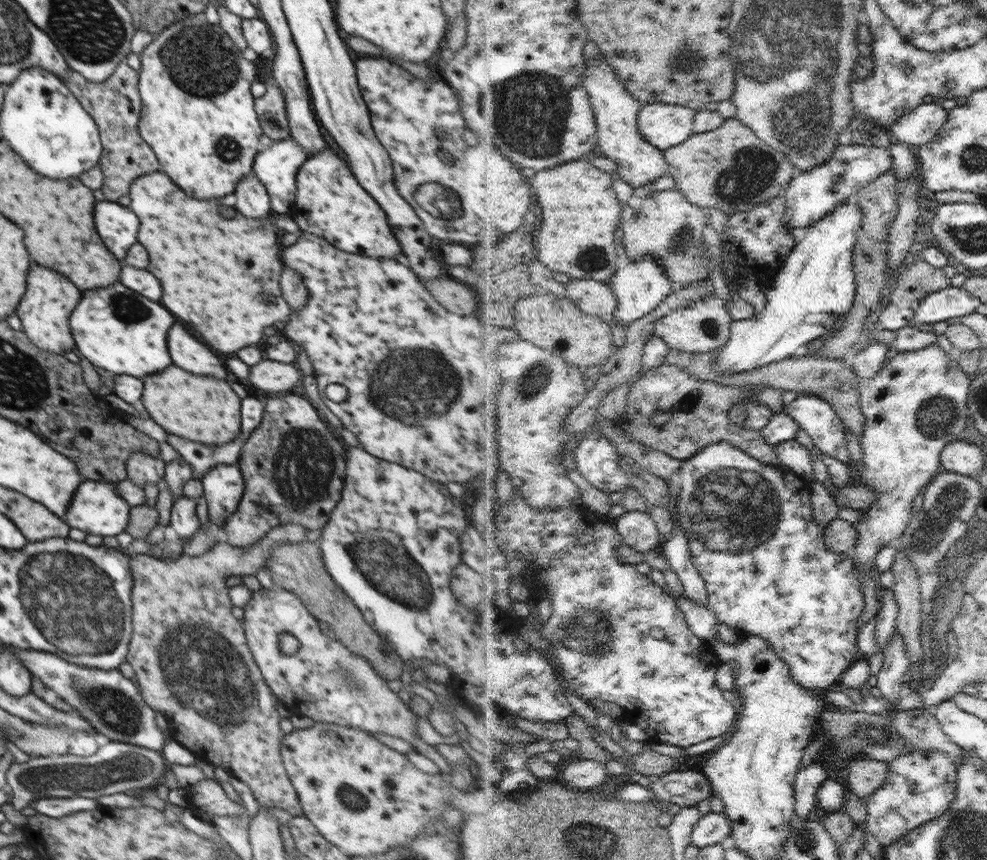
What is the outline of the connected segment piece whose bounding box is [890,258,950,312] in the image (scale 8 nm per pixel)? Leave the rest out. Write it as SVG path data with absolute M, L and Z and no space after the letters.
M919 258L911 260L900 274L890 304L915 312L929 294L950 286L950 279L944 270L928 264Z

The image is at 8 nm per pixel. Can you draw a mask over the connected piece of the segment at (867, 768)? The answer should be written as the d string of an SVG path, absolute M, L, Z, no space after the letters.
M857 758L849 763L849 784L853 791L867 800L888 780L891 764L873 758Z

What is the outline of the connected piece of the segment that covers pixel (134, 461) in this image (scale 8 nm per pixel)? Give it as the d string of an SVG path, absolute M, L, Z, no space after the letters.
M133 452L127 460L127 478L139 487L157 484L165 475L165 462L143 452Z

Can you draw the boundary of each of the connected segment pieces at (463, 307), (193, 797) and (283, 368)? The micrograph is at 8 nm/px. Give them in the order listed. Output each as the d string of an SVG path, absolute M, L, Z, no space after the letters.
M440 278L422 279L421 282L428 292L451 313L461 316L473 316L478 310L478 300L476 290L470 288L462 290L458 288L457 280L440 280Z
M214 779L196 782L190 788L190 802L200 812L208 812L210 816L248 816L246 807L231 800L224 788Z
M262 360L260 364L250 368L248 380L258 390L287 394L290 392L290 388L298 384L301 376L302 372L296 363L278 364L272 360Z

